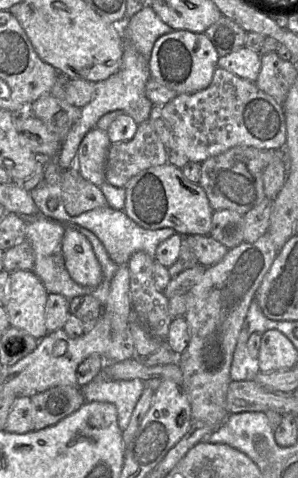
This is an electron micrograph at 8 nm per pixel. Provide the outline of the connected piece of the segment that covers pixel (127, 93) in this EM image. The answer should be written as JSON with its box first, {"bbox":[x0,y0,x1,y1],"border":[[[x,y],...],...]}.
{"bbox":[58,39,154,170],"border":[[[124,39],[124,52],[119,70],[103,81],[95,83],[94,98],[81,108],[81,116],[71,127],[65,141],[62,143],[58,153],[58,165],[62,170],[75,166],[78,147],[85,135],[96,127],[97,121],[105,114],[122,110],[131,116],[139,125],[149,119],[152,107],[154,106],[145,95],[145,86],[150,79],[148,59],[143,57],[134,46]]]}

